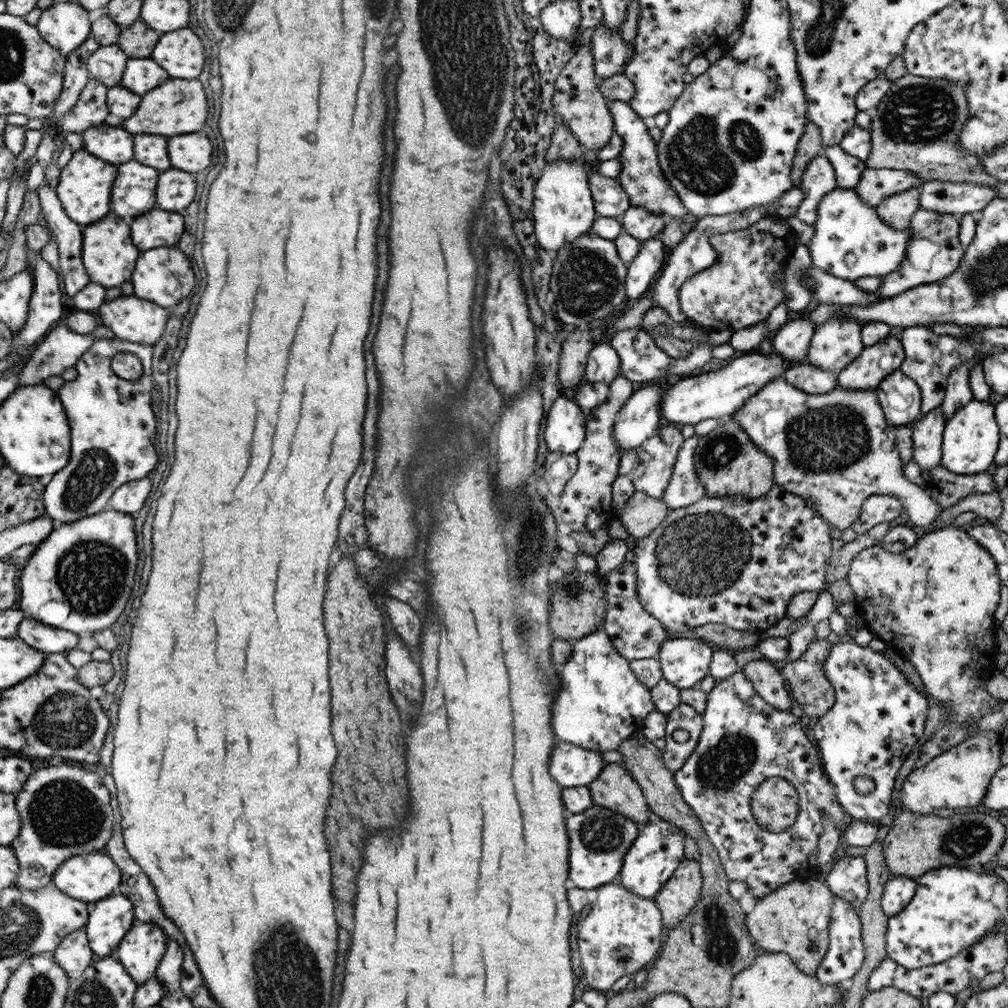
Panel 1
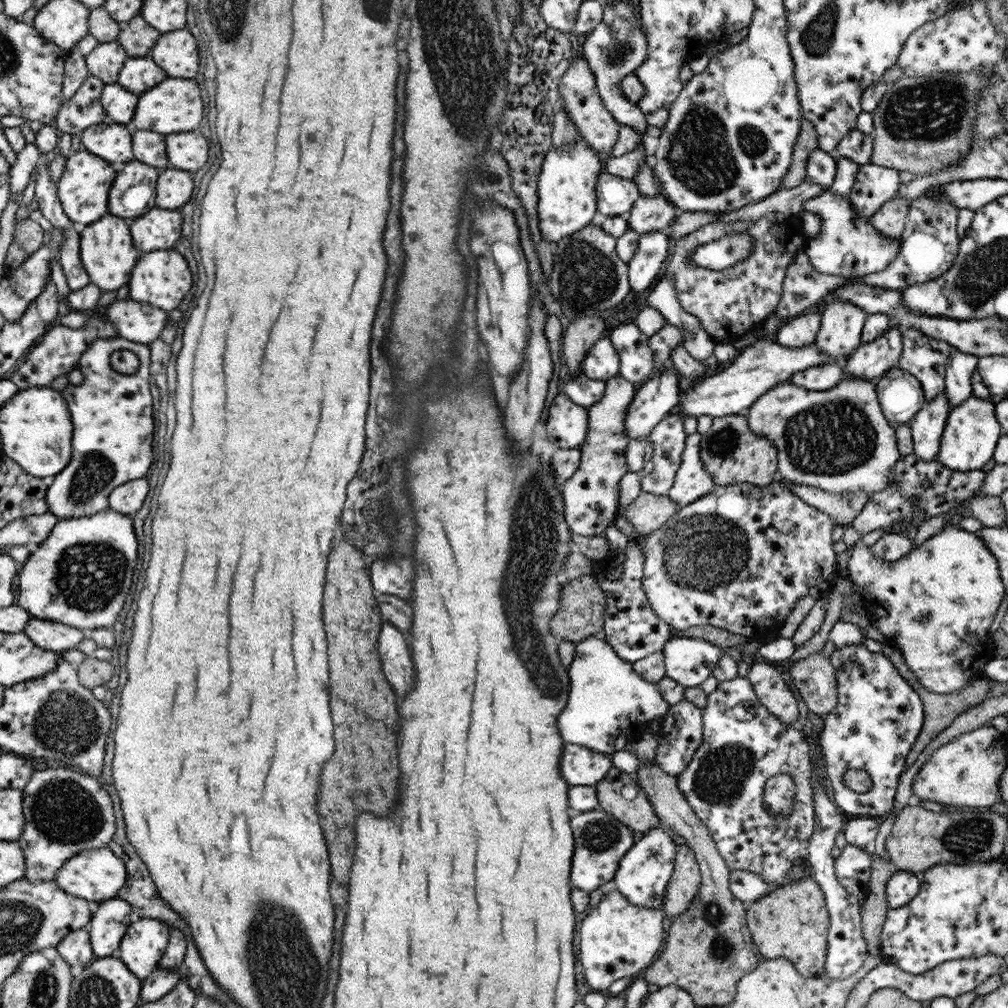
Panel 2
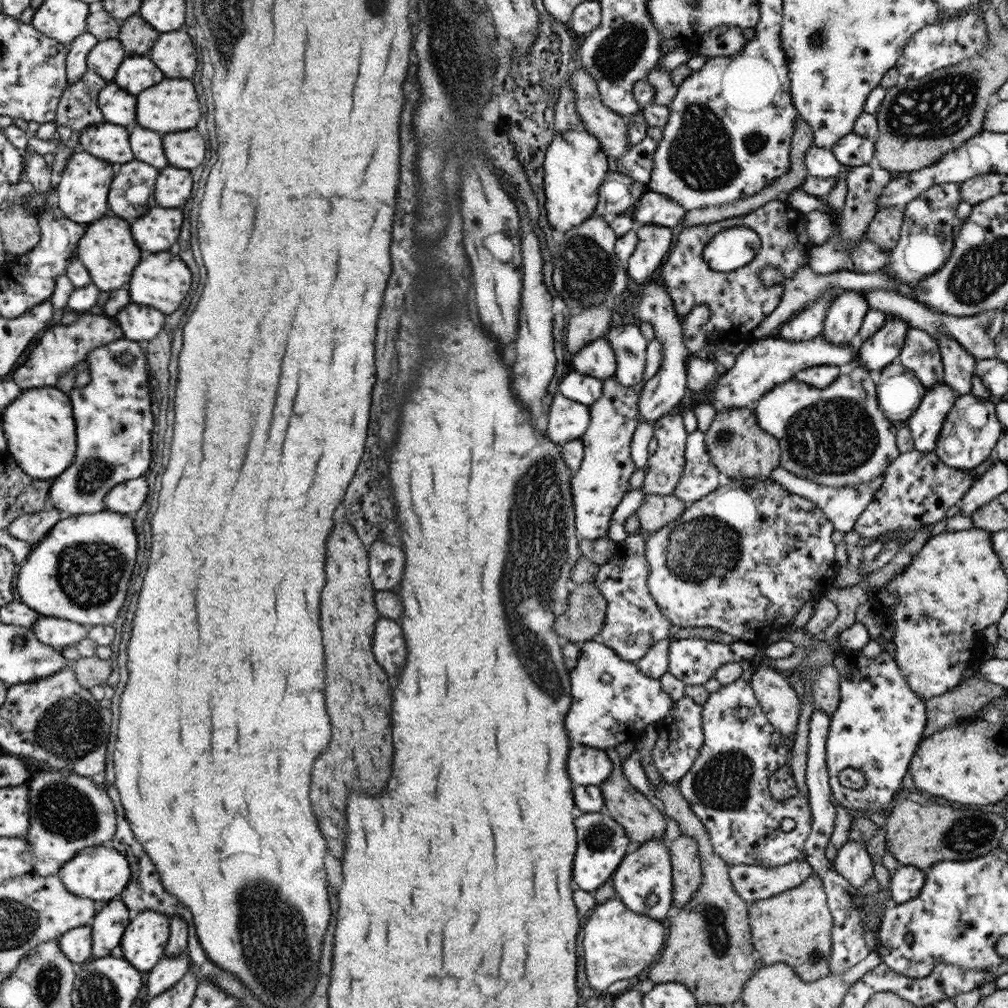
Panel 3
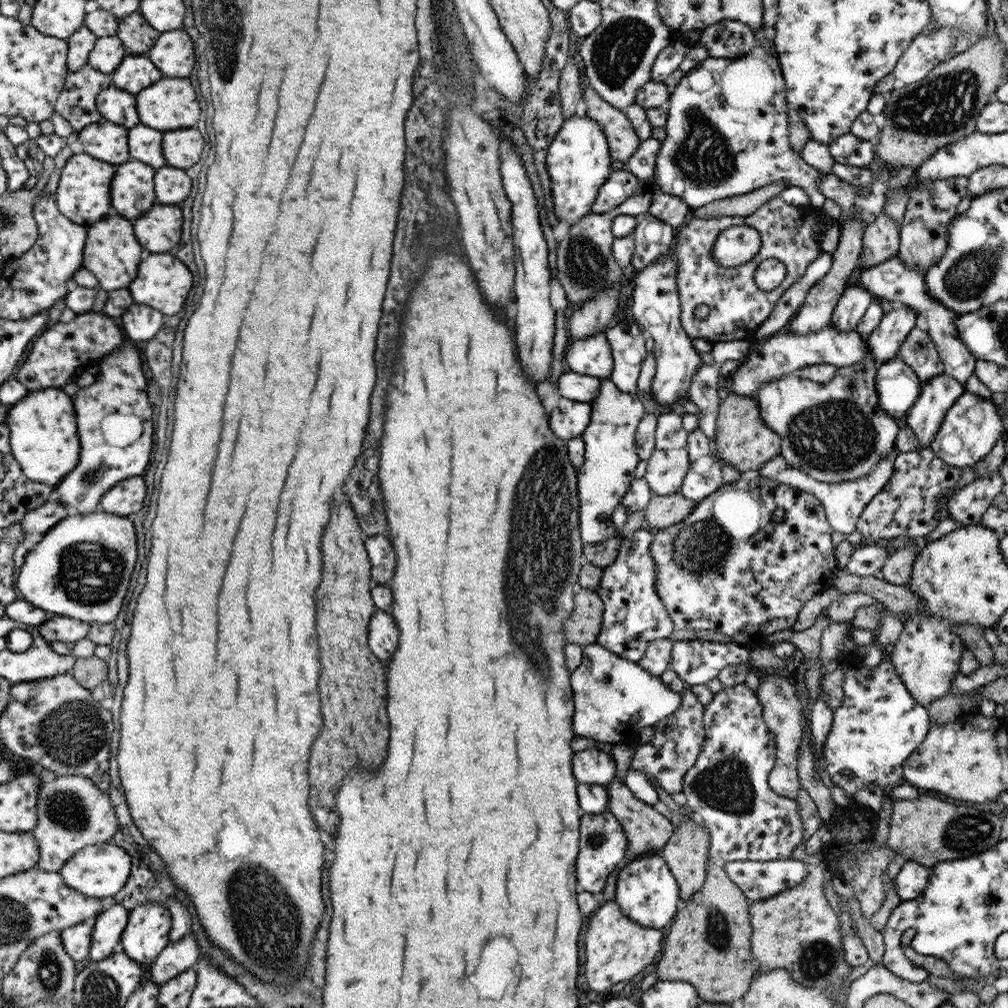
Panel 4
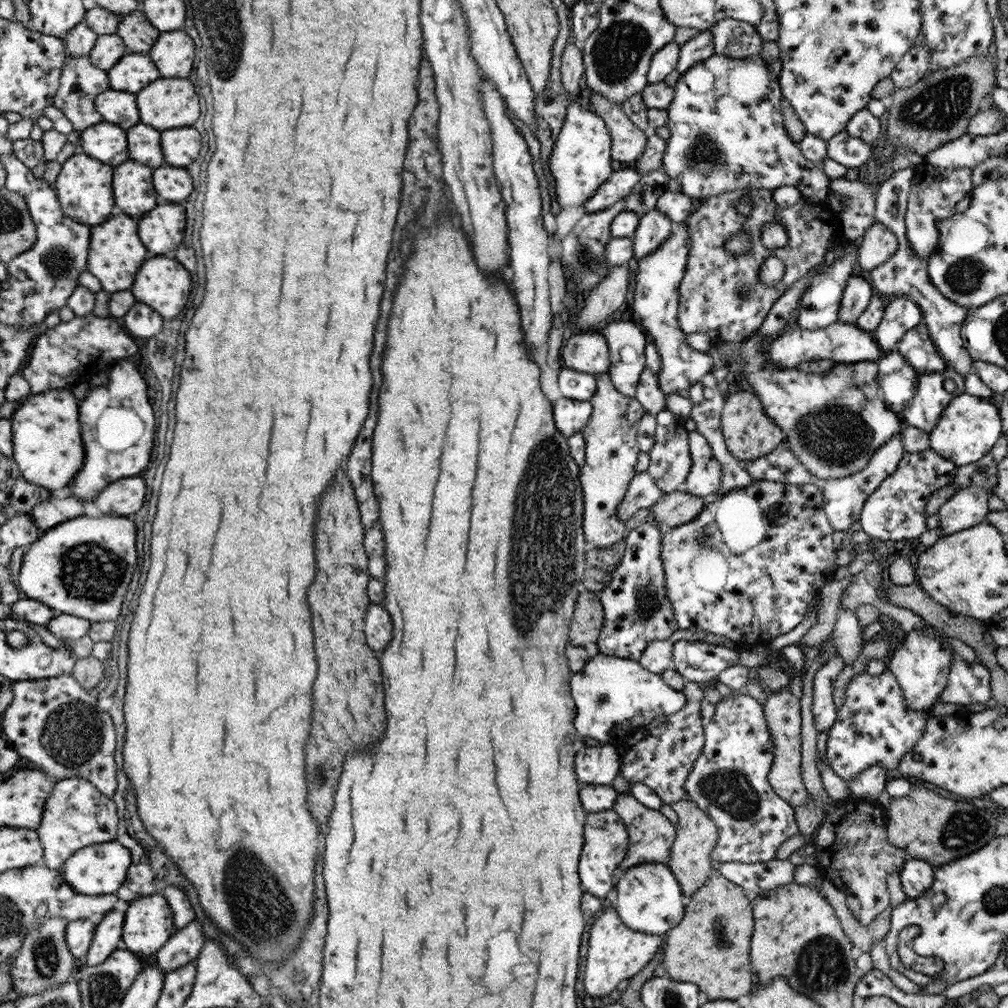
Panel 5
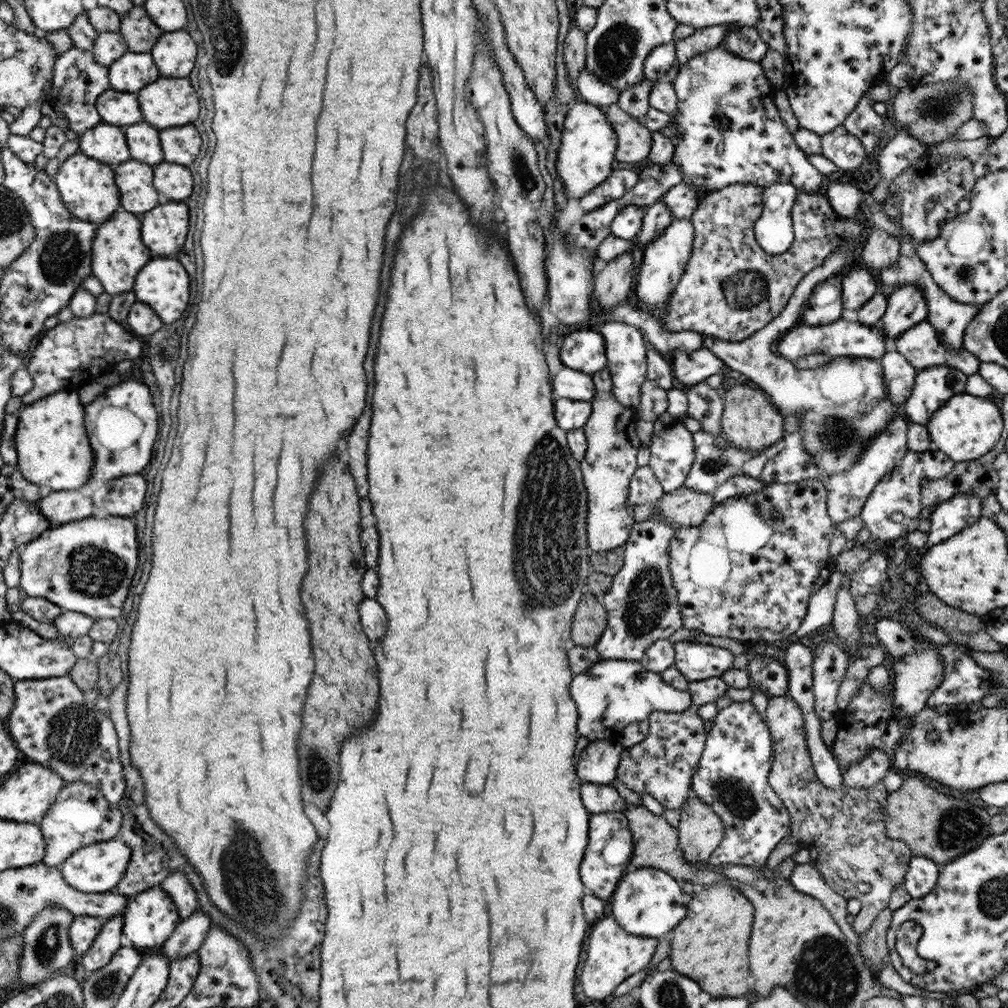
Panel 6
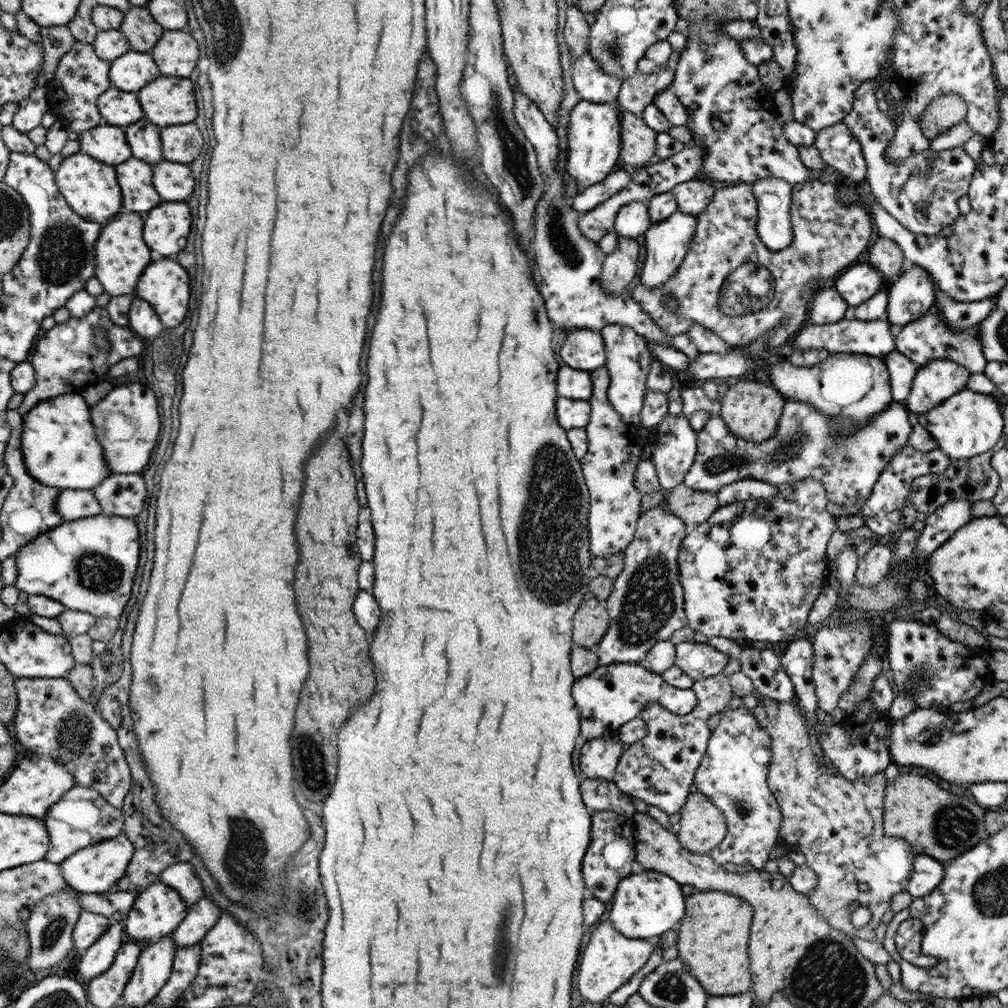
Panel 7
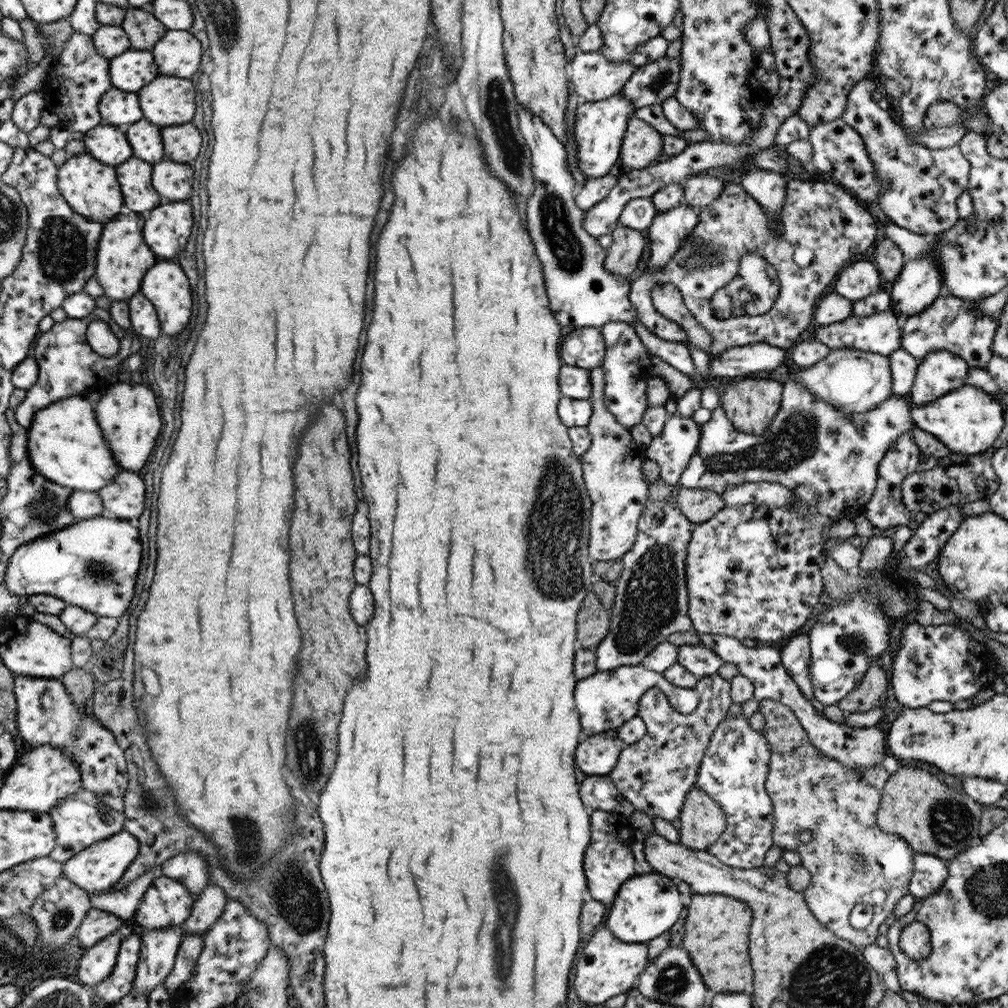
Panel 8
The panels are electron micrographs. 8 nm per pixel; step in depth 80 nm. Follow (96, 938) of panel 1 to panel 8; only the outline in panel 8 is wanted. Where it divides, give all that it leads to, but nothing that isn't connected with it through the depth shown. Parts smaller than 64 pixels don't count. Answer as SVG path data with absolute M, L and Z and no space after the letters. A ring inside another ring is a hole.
M117 932L88 948L80 959L76 981L91 990L104 980L108 980L117 966L118 948L121 948L121 945Z

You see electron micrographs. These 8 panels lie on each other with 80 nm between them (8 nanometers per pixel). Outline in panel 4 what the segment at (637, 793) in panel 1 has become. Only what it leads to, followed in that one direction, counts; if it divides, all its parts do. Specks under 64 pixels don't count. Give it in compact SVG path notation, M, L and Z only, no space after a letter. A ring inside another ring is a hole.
M614 777L614 782L610 781L606 789L610 793L611 798L609 810L622 825L624 832L628 828L630 860L644 853L660 852L675 830L672 823L668 821L668 818L656 811L652 805L646 804L639 798L636 798L636 795L625 785L625 781L619 780L617 777Z

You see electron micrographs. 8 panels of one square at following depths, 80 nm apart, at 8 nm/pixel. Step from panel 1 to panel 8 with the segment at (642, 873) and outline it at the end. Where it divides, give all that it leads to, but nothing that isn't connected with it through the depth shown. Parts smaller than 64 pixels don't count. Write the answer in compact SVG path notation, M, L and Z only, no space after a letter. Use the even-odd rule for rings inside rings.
M654 872L637 874L628 879L610 907L605 926L626 944L650 944L657 941L662 934L679 925L686 908L680 901L680 891L674 880L665 874Z

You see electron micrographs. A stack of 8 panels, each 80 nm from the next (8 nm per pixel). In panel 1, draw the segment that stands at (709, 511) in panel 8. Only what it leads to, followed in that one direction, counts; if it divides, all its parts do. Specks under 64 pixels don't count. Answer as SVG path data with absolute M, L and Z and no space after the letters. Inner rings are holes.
M636 491L619 516L628 535L640 540L649 536L666 518L669 511L666 502Z

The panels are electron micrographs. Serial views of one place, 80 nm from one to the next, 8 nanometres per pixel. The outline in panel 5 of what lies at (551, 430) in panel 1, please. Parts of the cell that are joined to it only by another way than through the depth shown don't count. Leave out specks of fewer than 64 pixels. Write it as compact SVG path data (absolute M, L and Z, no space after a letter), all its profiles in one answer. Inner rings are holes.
M560 397L554 404L557 428L567 438L580 433L592 418L593 405L589 401L572 400Z

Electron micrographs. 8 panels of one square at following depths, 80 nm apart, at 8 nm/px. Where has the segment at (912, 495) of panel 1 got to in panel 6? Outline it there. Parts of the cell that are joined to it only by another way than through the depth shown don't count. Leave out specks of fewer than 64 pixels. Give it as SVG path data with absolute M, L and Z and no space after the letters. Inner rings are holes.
M835 250L828 260L818 266L798 283L786 306L764 328L752 336L731 343L715 336L703 336L703 348L721 358L732 373L743 374L777 406L782 417L799 416L799 432L805 452L820 466L820 471L836 475L852 468L859 454L870 439L889 427L897 410L884 390L883 368L878 359L862 356L838 356L820 368L796 368L792 361L774 355L772 341L779 339L790 328L797 325L803 304L814 287L851 264L848 255Z

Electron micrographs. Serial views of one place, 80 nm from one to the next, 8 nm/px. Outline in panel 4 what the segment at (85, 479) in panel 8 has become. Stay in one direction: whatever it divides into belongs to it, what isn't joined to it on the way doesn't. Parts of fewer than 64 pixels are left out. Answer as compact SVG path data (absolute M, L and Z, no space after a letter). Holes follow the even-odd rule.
M62 388L32 391L9 405L5 423L12 438L11 453L30 481L38 481L55 488L70 470L76 468L80 456L76 422L73 397L64 393Z

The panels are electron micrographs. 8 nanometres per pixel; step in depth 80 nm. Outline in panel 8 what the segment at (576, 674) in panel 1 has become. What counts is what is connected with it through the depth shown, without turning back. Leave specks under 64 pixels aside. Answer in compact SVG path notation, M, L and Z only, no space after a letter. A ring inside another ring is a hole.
M626 665L609 671L596 671L592 676L577 682L576 703L582 721L582 732L590 737L607 730L617 729L639 711L639 700L649 688L660 688L676 712L690 714L699 705L699 694L695 689L680 688L668 682L659 672L648 670L642 665Z

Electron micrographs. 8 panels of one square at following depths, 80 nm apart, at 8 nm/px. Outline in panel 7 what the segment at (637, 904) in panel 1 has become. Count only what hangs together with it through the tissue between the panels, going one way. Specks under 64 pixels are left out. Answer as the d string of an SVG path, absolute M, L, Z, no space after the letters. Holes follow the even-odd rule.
M610 919L598 922L588 936L583 948L582 961L578 970L578 990L591 1003L603 1003L615 990L624 986L650 959L654 941L630 940L614 928Z

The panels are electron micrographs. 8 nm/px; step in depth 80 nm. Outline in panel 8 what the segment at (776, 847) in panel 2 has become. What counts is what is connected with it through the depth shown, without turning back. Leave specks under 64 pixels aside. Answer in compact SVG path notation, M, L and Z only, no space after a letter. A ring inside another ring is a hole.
M726 715L716 727L708 744L705 756L697 774L695 786L699 786L717 802L725 812L727 825L725 831L706 851L718 858L720 862L739 869L751 869L763 866L766 852L773 846L774 805L765 789L771 750L763 733L750 727L749 718L744 715Z

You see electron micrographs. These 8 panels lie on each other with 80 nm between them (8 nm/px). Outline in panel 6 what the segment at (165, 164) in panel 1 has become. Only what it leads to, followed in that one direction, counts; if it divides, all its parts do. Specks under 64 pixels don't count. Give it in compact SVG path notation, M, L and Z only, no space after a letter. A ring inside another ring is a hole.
M134 124L126 129L126 136L130 136L130 152L134 152L134 160L142 160L150 166L165 162L158 140L158 130L148 124Z

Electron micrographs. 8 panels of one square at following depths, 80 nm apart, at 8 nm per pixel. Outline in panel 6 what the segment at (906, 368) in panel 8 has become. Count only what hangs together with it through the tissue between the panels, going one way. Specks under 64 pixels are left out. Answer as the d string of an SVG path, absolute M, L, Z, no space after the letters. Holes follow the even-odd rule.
M890 347L879 361L883 368L887 397L896 409L901 410L914 388L918 370L894 347Z

